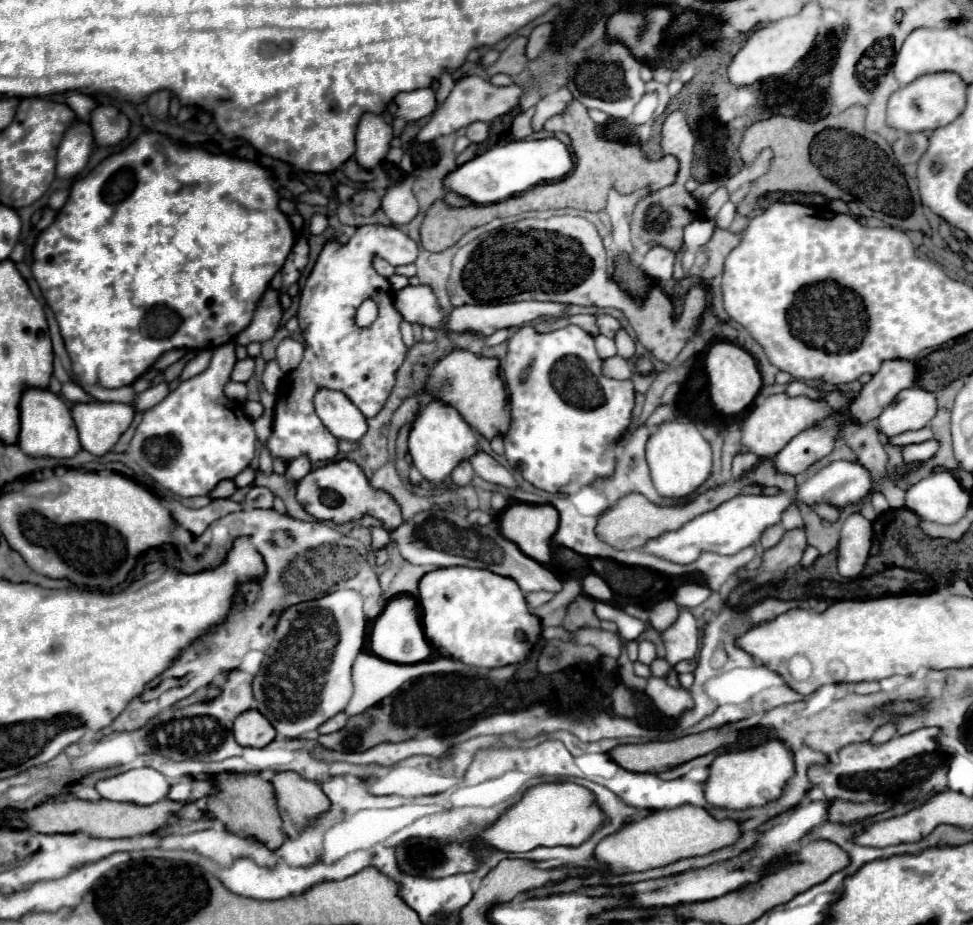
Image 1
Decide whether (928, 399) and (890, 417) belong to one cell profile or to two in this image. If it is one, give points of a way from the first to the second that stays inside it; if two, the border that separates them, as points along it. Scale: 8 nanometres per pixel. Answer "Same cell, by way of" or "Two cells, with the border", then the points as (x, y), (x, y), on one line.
Same cell, by way of (909, 404)

